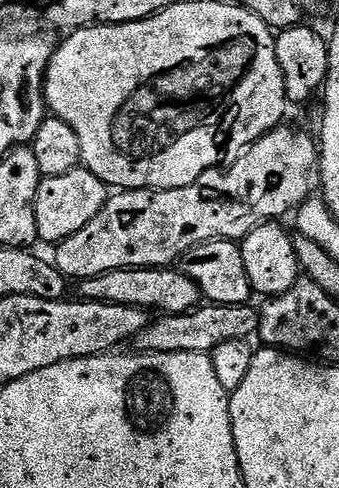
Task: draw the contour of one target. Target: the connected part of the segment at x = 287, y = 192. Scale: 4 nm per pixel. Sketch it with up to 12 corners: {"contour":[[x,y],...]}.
{"contour":[[279,126],[183,188],[118,190],[53,249],[74,282],[169,269],[311,199],[320,148]]}

